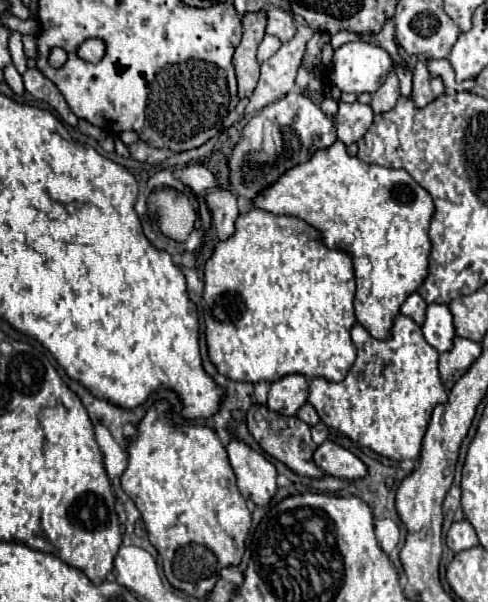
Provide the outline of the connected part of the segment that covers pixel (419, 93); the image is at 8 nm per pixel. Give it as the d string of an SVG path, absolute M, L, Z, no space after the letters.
M418 58L412 74L412 100L418 108L444 94L444 84L440 82L440 78L428 74L428 58Z

